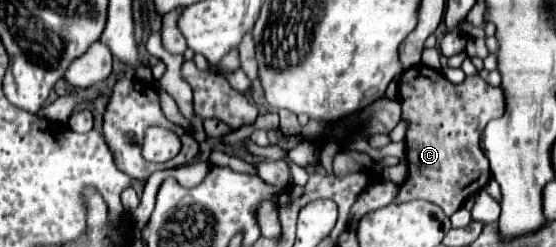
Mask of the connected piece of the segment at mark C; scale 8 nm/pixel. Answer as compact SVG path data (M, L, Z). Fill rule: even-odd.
M426 64L412 66L402 72L398 82L398 98L402 104L402 118L410 122L406 132L406 162L408 162L408 178L400 186L398 196L394 198L396 204L410 202L410 200L428 200L438 204L446 216L452 216L466 198L478 194L492 178L488 170L488 160L480 148L480 136L484 126L492 118L500 118L504 114L504 92L502 88L494 88L486 84L478 74L466 76L462 84L452 84L440 70L428 68ZM468 148L472 156L460 156L460 152Z

